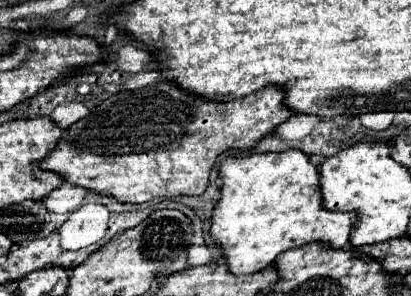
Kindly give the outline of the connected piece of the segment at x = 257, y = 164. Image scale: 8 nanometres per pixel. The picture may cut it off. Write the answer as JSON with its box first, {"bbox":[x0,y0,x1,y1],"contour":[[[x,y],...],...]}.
{"bbox":[211,149,355,275],"contour":[[[289,149],[283,153],[257,153],[241,159],[227,157],[219,165],[221,177],[221,197],[215,203],[211,215],[211,239],[217,243],[225,257],[225,265],[233,275],[249,275],[269,267],[279,253],[287,249],[295,249],[307,243],[323,243],[331,249],[343,249],[349,241],[351,225],[355,225],[355,213],[327,213],[321,207],[321,191],[317,167],[305,157],[305,153],[297,153],[297,149]]]}

